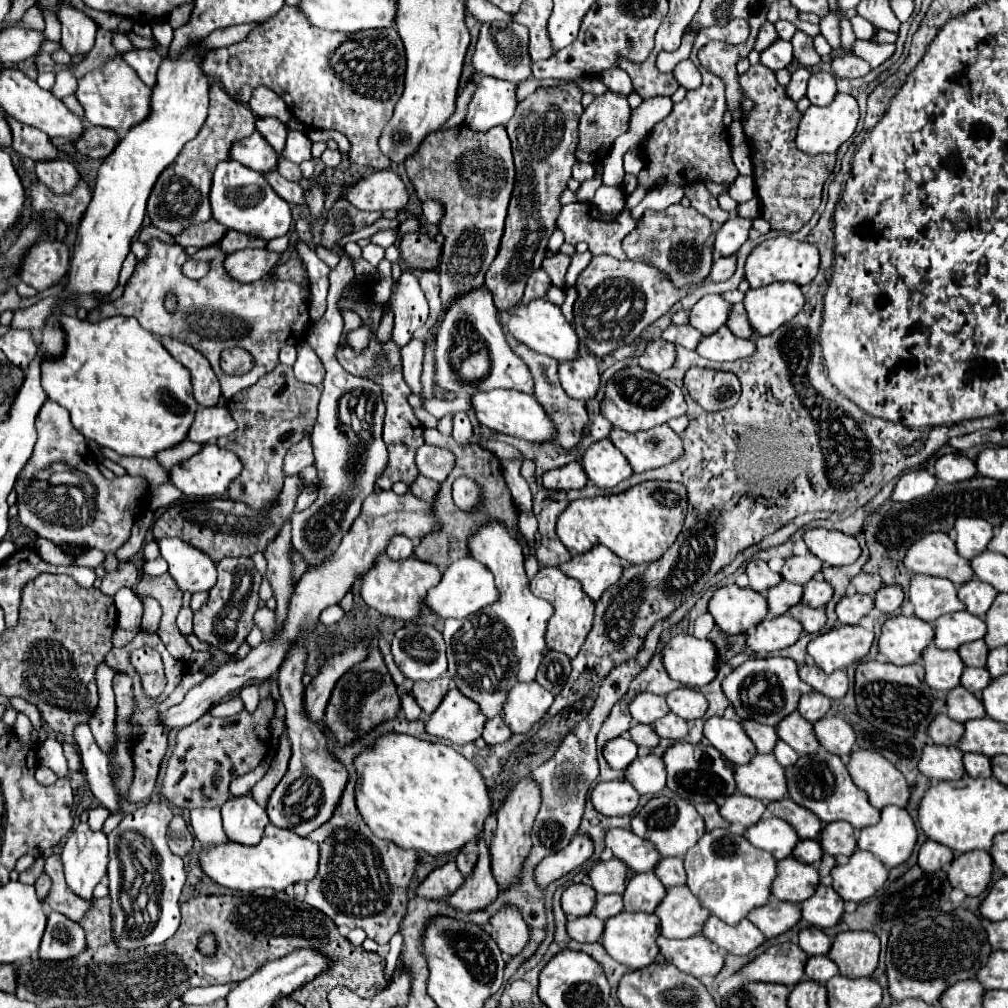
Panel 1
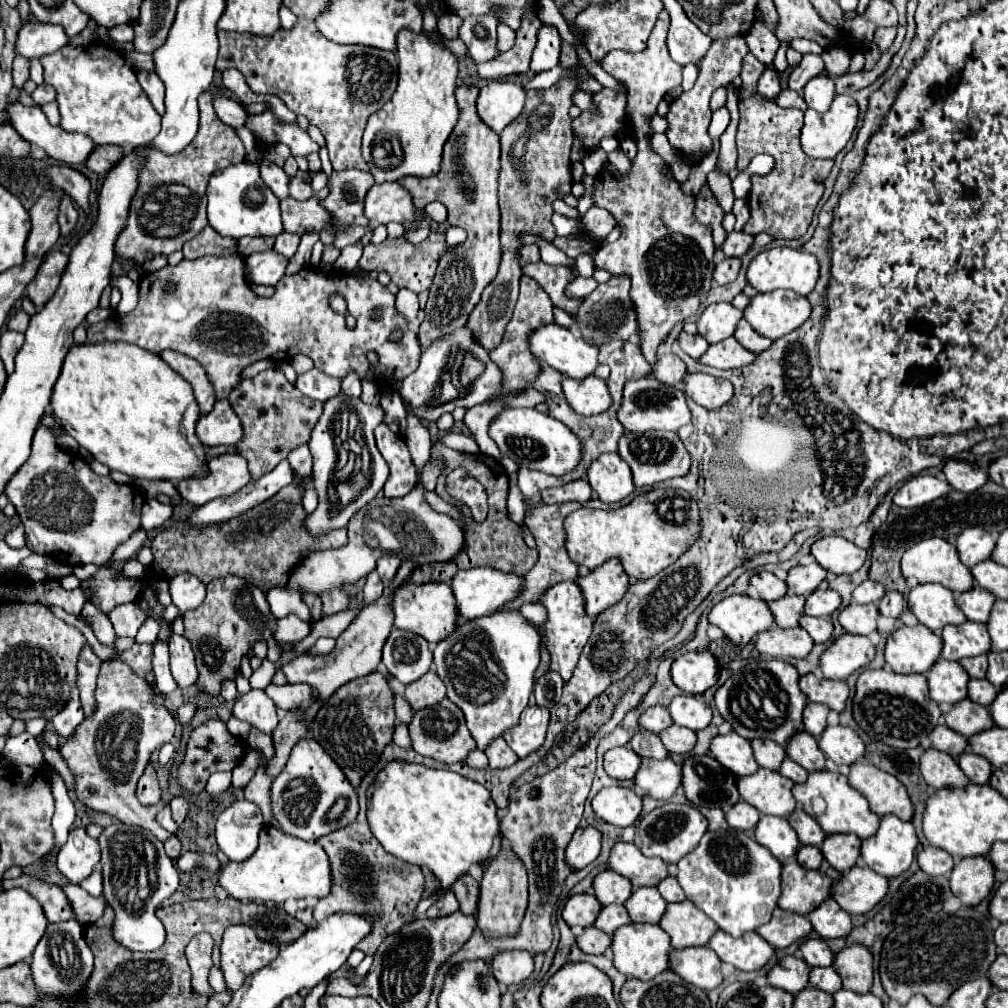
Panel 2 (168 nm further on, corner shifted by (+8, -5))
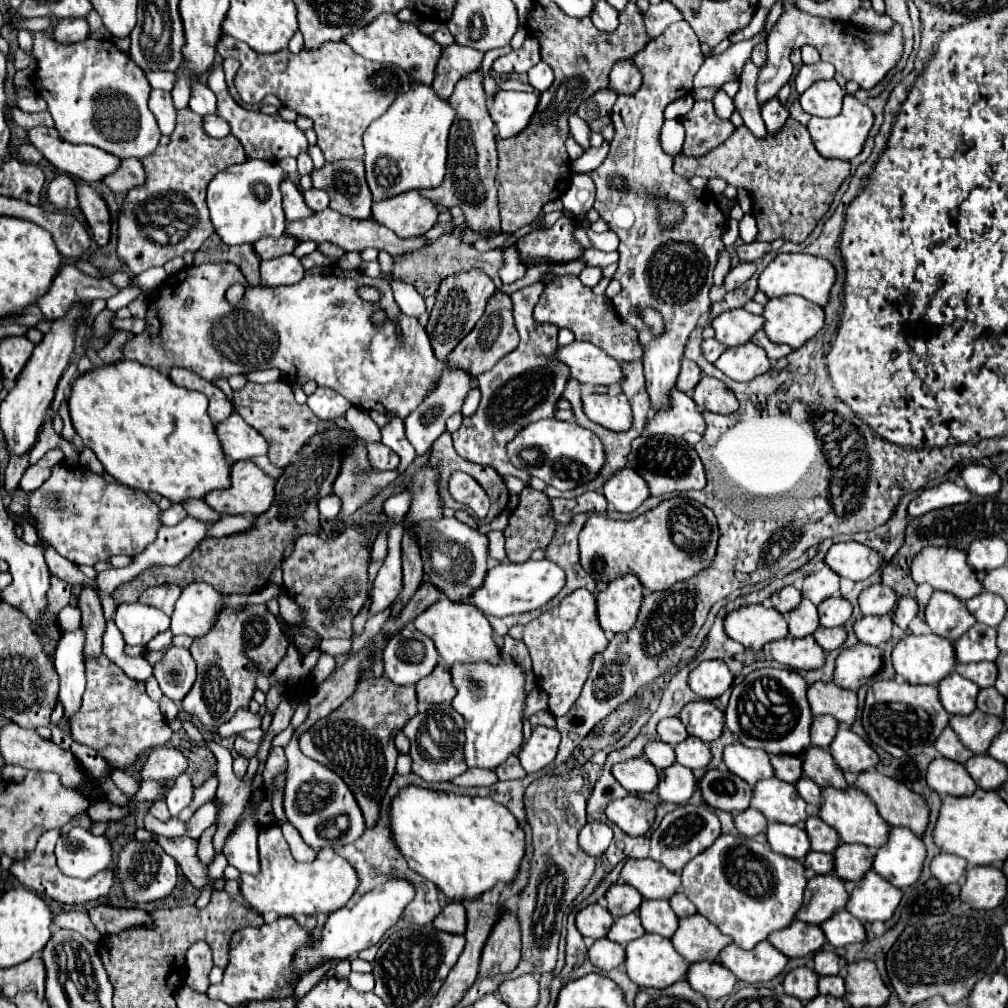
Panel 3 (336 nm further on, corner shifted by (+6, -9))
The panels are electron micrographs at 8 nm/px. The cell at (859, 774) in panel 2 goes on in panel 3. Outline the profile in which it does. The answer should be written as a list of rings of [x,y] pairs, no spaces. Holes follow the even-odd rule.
[[[877,770],[861,772],[859,778],[857,778],[857,782],[855,782],[855,786],[857,786],[859,790],[863,790],[863,792],[875,802],[875,806],[877,806],[881,818],[883,818],[889,826],[905,826],[905,828],[909,828],[915,836],[923,838],[925,828],[927,828],[927,822],[929,822],[929,806],[927,806],[927,802],[925,802],[923,796],[915,794],[913,790],[909,790],[903,782],[897,782],[897,780],[889,778],[889,776],[879,774]]]

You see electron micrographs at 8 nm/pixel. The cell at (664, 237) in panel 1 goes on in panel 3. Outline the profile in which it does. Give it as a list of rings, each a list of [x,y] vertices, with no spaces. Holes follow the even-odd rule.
[[[685,20],[669,26],[669,30],[665,30],[665,34],[651,40],[645,46],[645,50],[637,52],[633,56],[633,62],[637,62],[637,68],[643,72],[643,84],[633,96],[617,98],[617,102],[611,110],[615,136],[611,140],[609,156],[597,170],[591,172],[591,178],[597,186],[597,198],[595,198],[593,208],[599,212],[599,216],[609,224],[609,228],[621,240],[621,244],[619,244],[621,258],[619,258],[619,268],[615,272],[615,280],[621,282],[623,290],[613,298],[613,306],[615,306],[617,314],[621,314],[621,318],[625,318],[625,322],[629,322],[631,326],[637,326],[641,344],[645,346],[643,366],[645,366],[645,378],[647,378],[647,392],[649,392],[651,408],[657,412],[671,408],[671,390],[677,384],[685,342],[689,338],[689,332],[695,328],[697,320],[701,318],[701,314],[705,314],[709,310],[709,288],[713,286],[713,270],[715,270],[721,250],[725,250],[725,246],[721,244],[725,216],[719,208],[719,202],[715,202],[715,196],[711,192],[707,192],[707,196],[695,196],[695,188],[689,184],[689,180],[685,176],[675,174],[675,170],[673,170],[675,158],[665,154],[659,146],[659,132],[665,122],[665,118],[663,118],[665,106],[693,90],[693,76],[704,60],[705,56],[701,54],[699,39]],[[611,174],[621,174],[629,182],[629,190],[625,190],[625,192],[611,190],[607,186],[607,180]],[[653,194],[663,194],[663,196],[667,194],[671,200],[679,200],[685,206],[685,212],[687,212],[685,220],[677,228],[673,228],[673,230],[659,228]],[[645,306],[653,306],[665,318],[665,332],[661,336],[657,336],[657,340],[651,338],[649,330],[645,330],[645,324],[639,320],[639,314]]]

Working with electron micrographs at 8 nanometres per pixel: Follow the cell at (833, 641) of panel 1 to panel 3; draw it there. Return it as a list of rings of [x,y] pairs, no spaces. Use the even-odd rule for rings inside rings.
[[[857,644],[841,650],[835,664],[835,684],[857,692],[881,670],[881,650],[869,644]]]

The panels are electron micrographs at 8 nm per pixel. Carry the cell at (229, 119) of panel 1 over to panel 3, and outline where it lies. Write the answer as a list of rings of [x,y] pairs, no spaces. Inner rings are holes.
[[[189,108],[177,110],[177,126],[175,132],[171,134],[171,140],[167,146],[159,146],[149,158],[143,158],[143,166],[147,172],[147,182],[145,186],[137,188],[137,190],[129,190],[121,212],[119,212],[119,244],[117,244],[117,256],[121,262],[125,262],[131,270],[131,274],[141,274],[151,266],[163,266],[165,262],[183,256],[185,252],[195,252],[199,250],[199,246],[215,232],[213,224],[209,220],[209,210],[207,210],[207,202],[205,202],[205,190],[207,184],[211,182],[211,178],[233,166],[233,164],[241,164],[245,162],[247,156],[241,150],[241,144],[237,142],[237,138],[233,138],[231,134],[215,140],[209,138],[207,134],[203,134],[201,130],[201,116],[193,114]],[[159,228],[167,234],[167,240],[151,240],[151,230]]]

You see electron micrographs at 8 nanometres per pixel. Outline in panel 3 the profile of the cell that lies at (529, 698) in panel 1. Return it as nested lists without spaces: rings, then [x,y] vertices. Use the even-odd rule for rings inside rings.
[[[539,726],[533,730],[529,742],[521,748],[519,760],[523,768],[527,770],[527,774],[533,774],[533,772],[543,770],[545,766],[549,766],[555,760],[557,748],[559,748],[557,728]]]

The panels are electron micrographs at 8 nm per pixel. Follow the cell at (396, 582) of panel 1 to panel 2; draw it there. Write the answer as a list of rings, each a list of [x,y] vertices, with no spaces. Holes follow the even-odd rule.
[[[411,580],[403,582],[393,590],[391,612],[395,628],[419,634],[427,642],[439,642],[439,638],[445,638],[447,632],[455,628],[457,620],[455,598],[451,594],[451,586],[445,582],[427,582],[427,584],[413,584]]]

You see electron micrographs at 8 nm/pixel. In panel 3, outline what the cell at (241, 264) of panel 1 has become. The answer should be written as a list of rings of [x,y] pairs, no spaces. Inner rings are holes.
[[[279,256],[261,262],[261,284],[271,288],[281,284],[295,284],[303,278],[303,274],[305,268],[297,256]]]

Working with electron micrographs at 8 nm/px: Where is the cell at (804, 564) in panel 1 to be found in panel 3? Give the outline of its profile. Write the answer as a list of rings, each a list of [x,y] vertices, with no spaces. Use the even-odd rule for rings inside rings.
[[[825,566],[823,572],[813,572],[803,582],[803,598],[809,598],[813,604],[821,604],[825,598],[839,594],[839,576]]]

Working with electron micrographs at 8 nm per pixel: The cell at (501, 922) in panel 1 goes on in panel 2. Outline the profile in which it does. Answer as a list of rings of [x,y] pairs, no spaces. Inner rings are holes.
[[[503,950],[495,954],[491,970],[505,986],[521,984],[533,972],[533,956],[527,950]]]

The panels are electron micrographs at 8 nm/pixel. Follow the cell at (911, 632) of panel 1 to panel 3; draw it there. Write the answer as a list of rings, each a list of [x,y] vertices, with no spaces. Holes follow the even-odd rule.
[[[925,634],[907,636],[893,650],[893,666],[897,676],[909,684],[937,686],[955,666],[955,648],[949,640]]]

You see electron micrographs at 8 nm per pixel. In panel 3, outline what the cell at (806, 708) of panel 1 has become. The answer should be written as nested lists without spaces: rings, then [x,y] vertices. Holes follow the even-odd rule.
[[[821,716],[813,720],[811,726],[811,744],[819,746],[819,748],[827,748],[837,732],[837,720],[829,718],[829,716]]]

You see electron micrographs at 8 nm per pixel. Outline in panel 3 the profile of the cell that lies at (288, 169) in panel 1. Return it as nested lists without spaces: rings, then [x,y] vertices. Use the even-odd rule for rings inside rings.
[[[311,188],[311,190],[305,190],[303,192],[303,198],[307,202],[307,206],[315,212],[321,212],[329,206],[329,194],[325,190],[317,190],[317,188]]]

